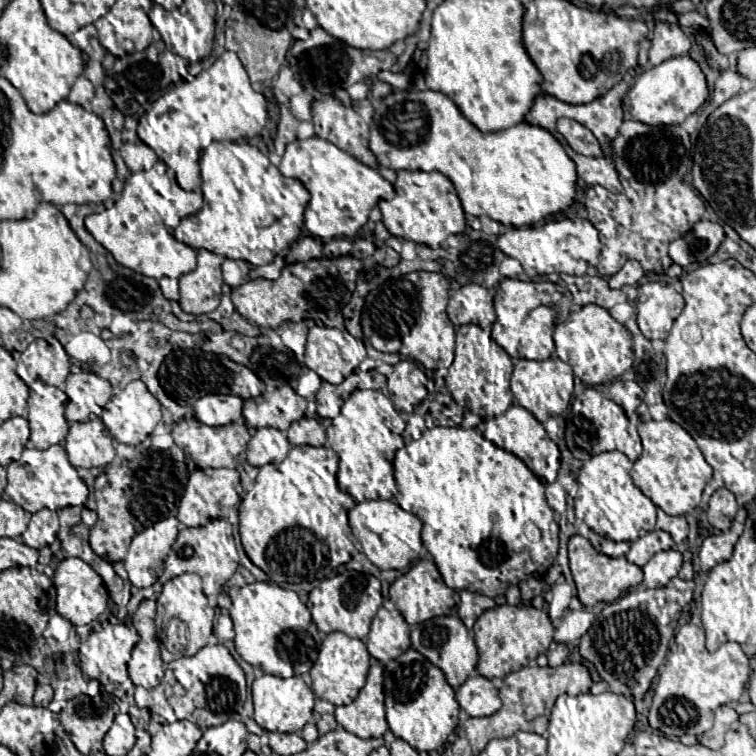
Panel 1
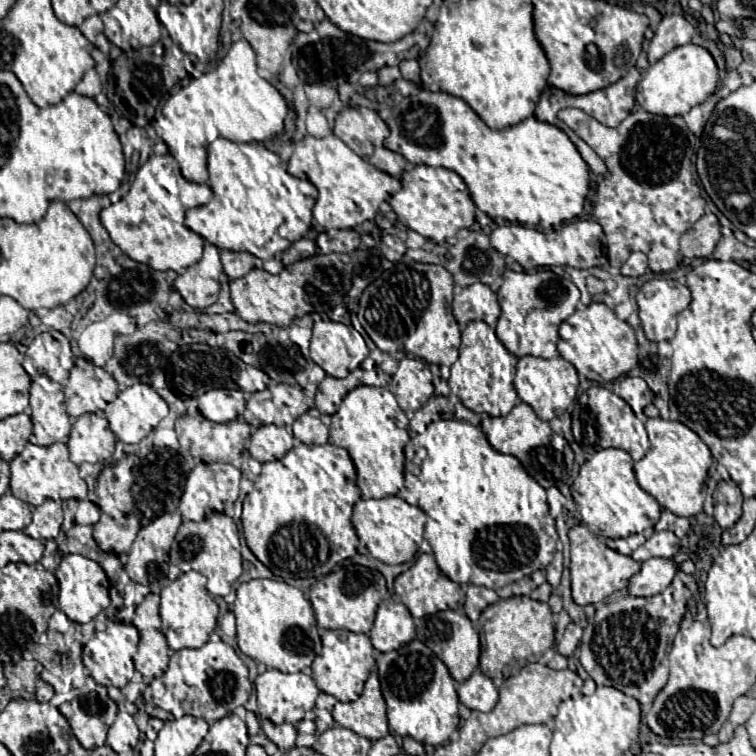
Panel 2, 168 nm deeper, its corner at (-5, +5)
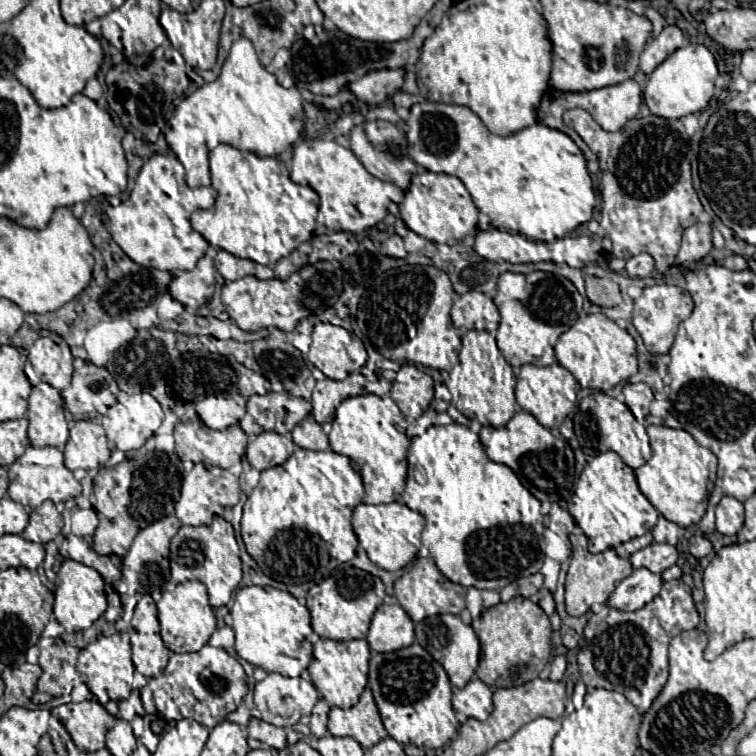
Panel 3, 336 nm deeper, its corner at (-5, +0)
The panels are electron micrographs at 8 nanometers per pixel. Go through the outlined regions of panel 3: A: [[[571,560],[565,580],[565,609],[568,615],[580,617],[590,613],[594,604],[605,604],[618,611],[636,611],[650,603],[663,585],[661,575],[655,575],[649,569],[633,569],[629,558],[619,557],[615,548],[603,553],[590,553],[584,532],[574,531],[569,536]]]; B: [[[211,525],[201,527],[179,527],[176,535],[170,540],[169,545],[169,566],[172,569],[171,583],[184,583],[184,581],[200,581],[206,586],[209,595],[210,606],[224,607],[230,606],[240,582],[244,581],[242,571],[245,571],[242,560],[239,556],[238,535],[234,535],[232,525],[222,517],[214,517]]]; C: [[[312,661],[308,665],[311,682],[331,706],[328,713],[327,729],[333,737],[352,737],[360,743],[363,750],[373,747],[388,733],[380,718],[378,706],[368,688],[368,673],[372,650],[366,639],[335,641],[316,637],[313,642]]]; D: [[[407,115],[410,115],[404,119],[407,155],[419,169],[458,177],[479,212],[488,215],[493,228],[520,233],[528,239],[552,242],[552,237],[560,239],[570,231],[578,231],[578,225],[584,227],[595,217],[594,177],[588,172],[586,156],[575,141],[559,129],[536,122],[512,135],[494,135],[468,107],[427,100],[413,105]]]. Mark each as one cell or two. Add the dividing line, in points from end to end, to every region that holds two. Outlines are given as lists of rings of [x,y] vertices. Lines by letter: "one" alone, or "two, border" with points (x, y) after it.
A: two, border (634, 569), (613, 589), (605, 603)
B: one
C: two, border (367, 686), (352, 706), (344, 709), (339, 706), (331, 707)
D: one

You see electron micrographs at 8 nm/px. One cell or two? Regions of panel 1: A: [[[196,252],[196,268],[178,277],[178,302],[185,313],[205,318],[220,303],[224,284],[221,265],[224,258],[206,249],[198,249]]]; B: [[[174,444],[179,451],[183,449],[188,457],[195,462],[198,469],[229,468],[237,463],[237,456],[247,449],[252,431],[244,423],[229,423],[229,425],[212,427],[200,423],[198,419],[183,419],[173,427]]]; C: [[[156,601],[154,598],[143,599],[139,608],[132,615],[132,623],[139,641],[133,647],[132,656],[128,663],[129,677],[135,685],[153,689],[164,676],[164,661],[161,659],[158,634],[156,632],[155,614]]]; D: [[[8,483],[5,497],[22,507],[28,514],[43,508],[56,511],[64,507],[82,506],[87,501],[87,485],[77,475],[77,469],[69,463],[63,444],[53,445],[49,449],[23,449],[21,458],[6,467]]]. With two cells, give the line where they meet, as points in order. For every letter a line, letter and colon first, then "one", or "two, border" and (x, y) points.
A: one
B: one
C: one
D: one

